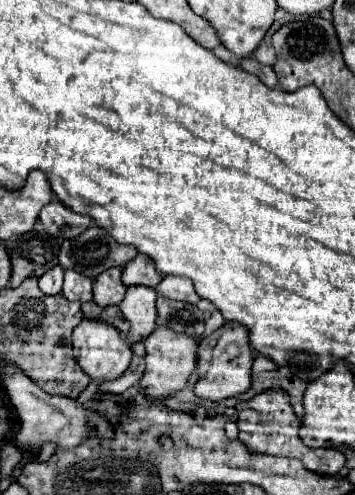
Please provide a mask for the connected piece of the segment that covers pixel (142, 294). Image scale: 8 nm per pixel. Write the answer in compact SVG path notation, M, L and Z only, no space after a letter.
M129 286L125 292L125 298L121 300L119 308L125 320L129 320L131 330L127 334L127 340L141 342L145 340L157 326L157 310L155 310L157 294L149 286Z

